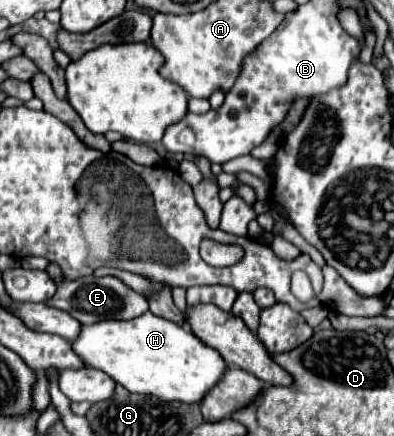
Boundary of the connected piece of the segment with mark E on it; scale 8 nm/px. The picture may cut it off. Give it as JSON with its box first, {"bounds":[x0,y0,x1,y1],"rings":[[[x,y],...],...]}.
{"bounds":[47,263,149,325],"rings":[[[53,263],[47,267],[47,273],[51,273],[57,279],[57,283],[61,283],[61,291],[57,291],[47,301],[47,305],[69,311],[83,325],[99,323],[99,321],[107,321],[107,319],[125,319],[127,321],[127,319],[135,319],[135,317],[149,311],[147,297],[135,293],[131,287],[127,287],[117,277],[107,275],[107,277],[81,277],[77,281],[65,281],[65,277],[61,275],[61,269]]]}

